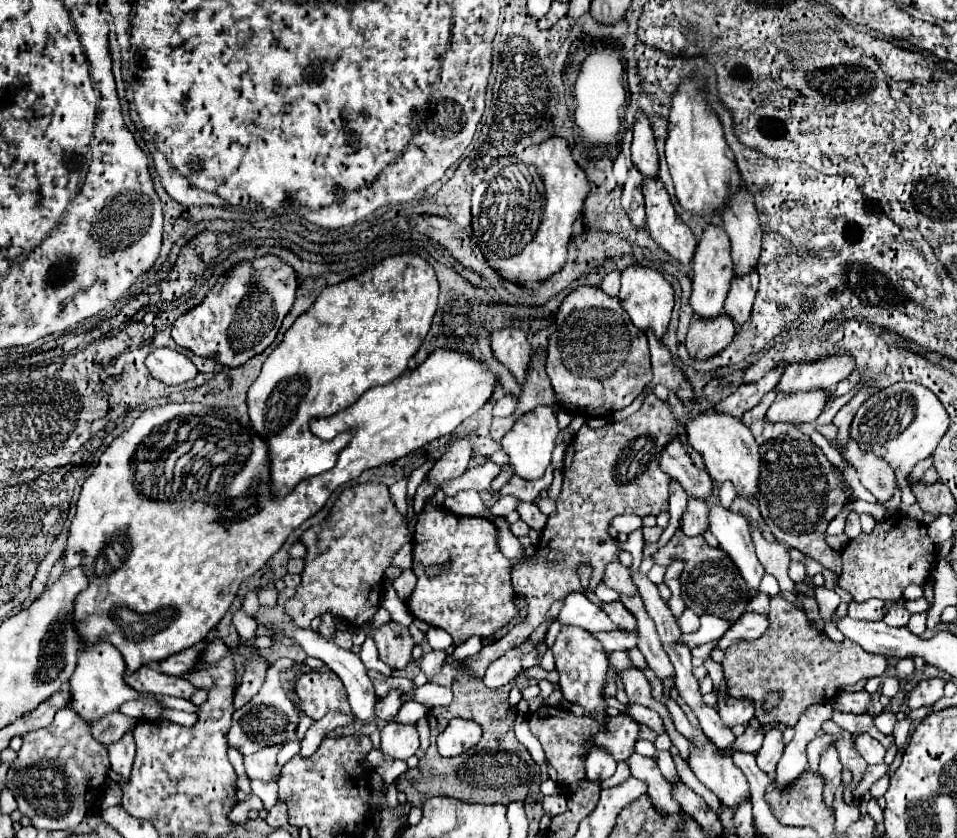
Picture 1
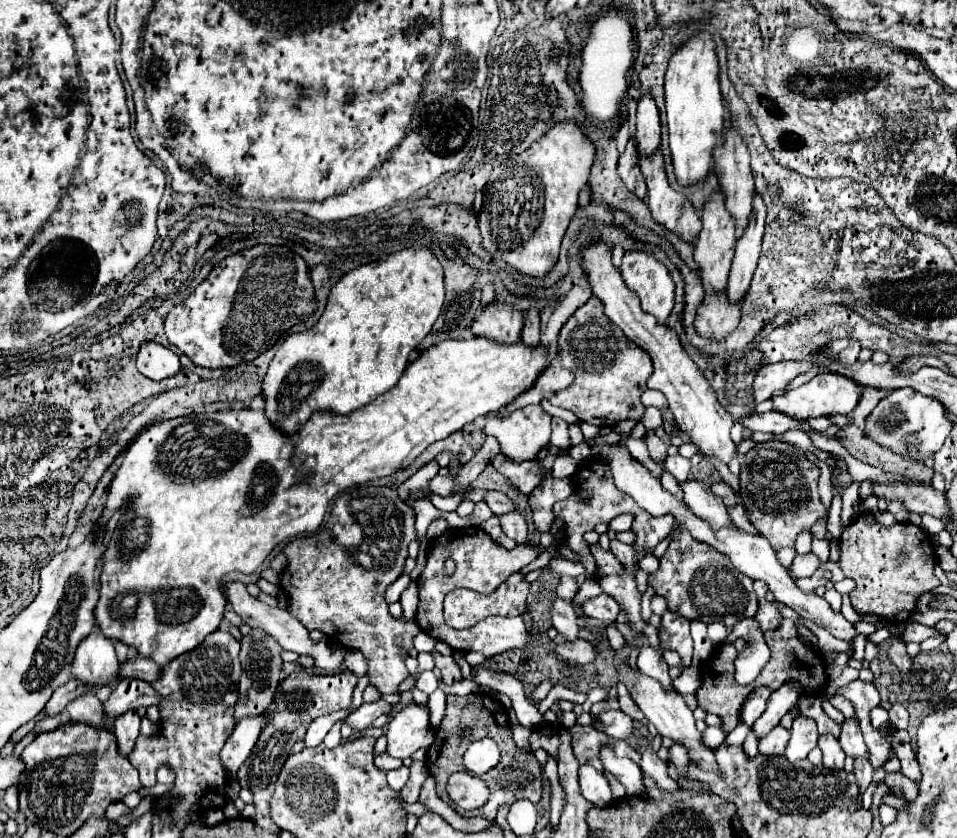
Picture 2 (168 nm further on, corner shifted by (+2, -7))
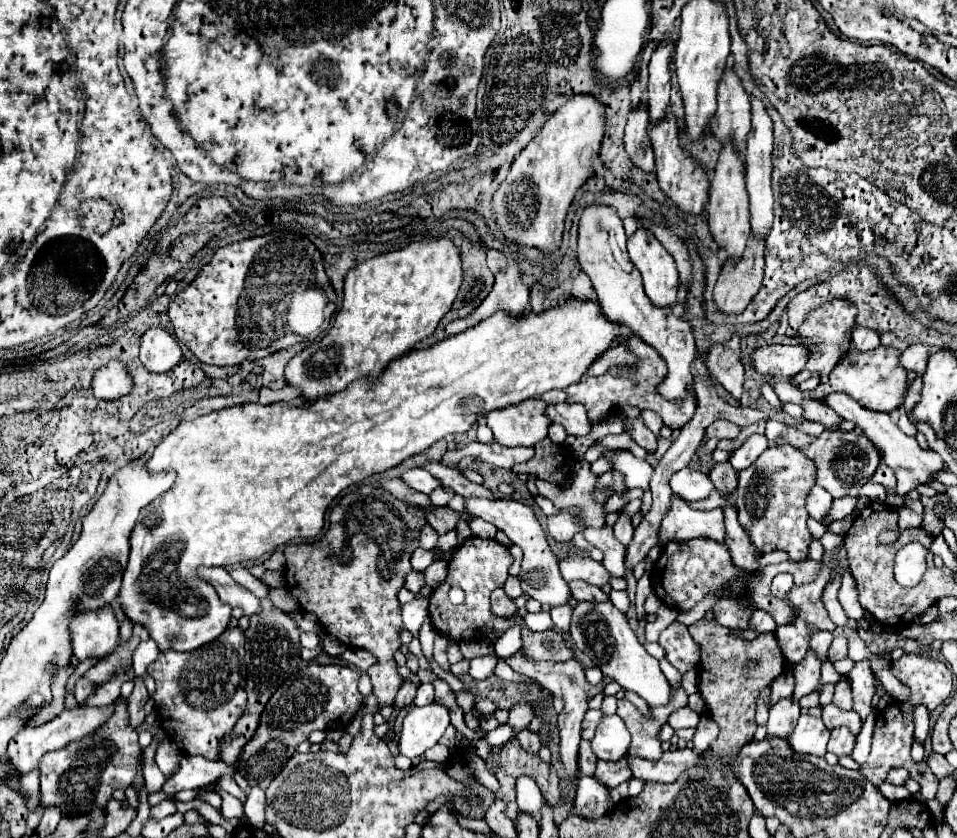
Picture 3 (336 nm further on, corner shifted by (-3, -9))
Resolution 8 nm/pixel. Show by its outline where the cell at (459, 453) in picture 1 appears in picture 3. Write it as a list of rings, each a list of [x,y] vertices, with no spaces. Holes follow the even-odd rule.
[[[617,344],[613,348],[609,348],[597,362],[593,362],[593,366],[589,368],[589,376],[599,376],[599,374],[605,374],[609,368],[613,366],[631,366],[635,368],[637,366],[637,356],[623,344]]]

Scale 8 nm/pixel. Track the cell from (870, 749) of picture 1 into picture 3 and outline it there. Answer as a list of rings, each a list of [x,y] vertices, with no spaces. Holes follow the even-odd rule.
[[[835,704],[823,706],[821,718],[823,718],[823,722],[825,722],[825,726],[829,730],[833,730],[837,726],[847,726],[853,734],[859,734],[859,730],[861,730],[861,718],[859,718],[859,714],[853,712],[853,710],[841,710]]]

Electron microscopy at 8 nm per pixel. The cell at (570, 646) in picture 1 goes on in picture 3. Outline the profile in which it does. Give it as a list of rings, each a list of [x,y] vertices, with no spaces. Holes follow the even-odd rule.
[[[471,496],[471,498],[465,498],[465,510],[473,516],[479,516],[479,518],[495,524],[499,530],[503,530],[511,538],[511,542],[521,546],[523,564],[521,564],[521,572],[519,572],[519,582],[527,596],[539,600],[541,604],[551,604],[551,606],[567,604],[567,600],[571,598],[569,586],[559,572],[557,556],[553,554],[539,520],[535,518],[533,510],[527,504],[521,504],[519,500],[511,500],[511,498],[501,498],[501,496],[499,498]]]

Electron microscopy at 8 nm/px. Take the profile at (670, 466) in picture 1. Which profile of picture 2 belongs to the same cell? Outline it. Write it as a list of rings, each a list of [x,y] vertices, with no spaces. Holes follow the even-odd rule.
[[[650,432],[650,436],[646,436],[646,446],[648,446],[650,458],[652,458],[656,464],[664,464],[664,460],[668,458],[668,454],[666,454],[668,446],[664,444],[664,440],[658,438],[654,432]]]

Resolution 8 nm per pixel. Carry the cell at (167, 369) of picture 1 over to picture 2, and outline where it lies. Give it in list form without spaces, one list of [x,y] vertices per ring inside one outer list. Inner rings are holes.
[[[146,342],[140,346],[140,352],[136,356],[138,370],[150,378],[150,380],[164,380],[170,376],[176,376],[182,366],[178,360],[178,354],[172,352],[170,348],[164,348],[156,342]]]

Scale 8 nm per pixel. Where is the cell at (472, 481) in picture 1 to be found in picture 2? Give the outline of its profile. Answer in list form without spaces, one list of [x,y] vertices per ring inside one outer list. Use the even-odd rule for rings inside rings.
[[[446,474],[446,476],[434,476],[430,482],[430,490],[438,496],[452,496],[454,494],[454,486],[456,486],[456,476],[454,474]]]

